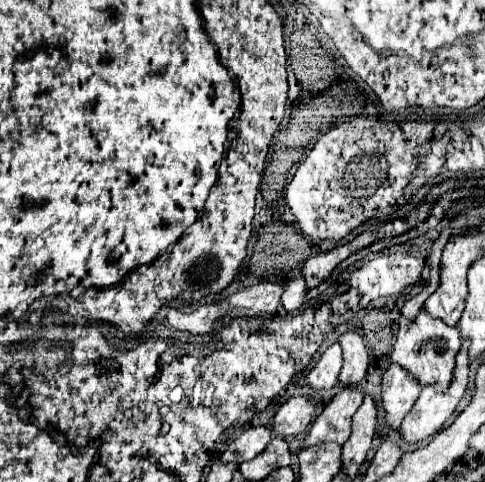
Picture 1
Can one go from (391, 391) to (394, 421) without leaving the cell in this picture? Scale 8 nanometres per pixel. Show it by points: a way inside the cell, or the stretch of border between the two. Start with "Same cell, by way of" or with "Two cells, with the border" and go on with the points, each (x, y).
Same cell, by way of (394, 406)

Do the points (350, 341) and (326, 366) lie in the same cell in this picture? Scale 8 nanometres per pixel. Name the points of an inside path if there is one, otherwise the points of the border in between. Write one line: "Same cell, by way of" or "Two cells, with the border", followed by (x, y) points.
Two cells, with the border (338, 341), (343, 350), (343, 366), (340, 370), (340, 375), (338, 376), (338, 385)

